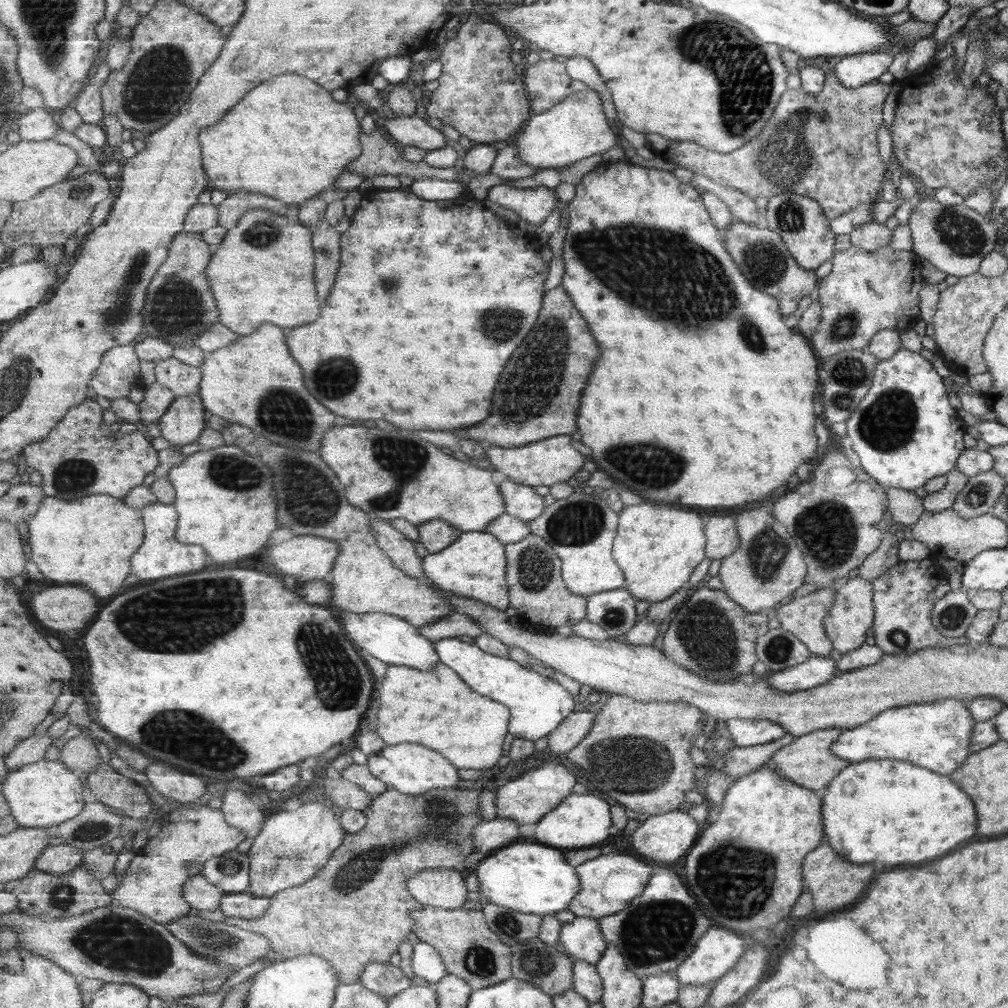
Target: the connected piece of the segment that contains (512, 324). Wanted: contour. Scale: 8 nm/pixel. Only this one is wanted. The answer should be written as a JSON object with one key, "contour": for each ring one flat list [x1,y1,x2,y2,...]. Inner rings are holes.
{"contour":[[393,189,385,192,377,190,361,201,353,224,342,233,342,242,343,268,337,276,337,284,329,296,329,302,321,312,321,318,317,322,295,328,287,340,291,344,291,354,299,364,303,364,309,392,339,416,347,416,353,420,383,418,407,430,451,430,475,426,487,420,493,408,493,394,499,376,503,374,513,352,523,344,523,340,537,323,542,311,550,266,545,264,541,254,537,250,531,250,529,244,525,244,523,236,519,234,519,230,511,228,509,220,493,214,474,198,462,196,451,201,429,201,415,196,414,193]]}

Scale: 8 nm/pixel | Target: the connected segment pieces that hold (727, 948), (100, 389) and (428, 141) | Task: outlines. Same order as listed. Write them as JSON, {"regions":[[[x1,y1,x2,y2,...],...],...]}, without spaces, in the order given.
{"regions":[[[710,928,675,970,682,984,697,986,717,982,743,954,743,940,723,928]],[[123,345,111,348,102,358,102,366,95,371,90,387,110,401,128,397,131,389,142,383,139,362,141,359,136,347]],[[415,115,398,116,382,122,382,125,403,146,415,146,428,152,447,147,448,138,445,134]]]}

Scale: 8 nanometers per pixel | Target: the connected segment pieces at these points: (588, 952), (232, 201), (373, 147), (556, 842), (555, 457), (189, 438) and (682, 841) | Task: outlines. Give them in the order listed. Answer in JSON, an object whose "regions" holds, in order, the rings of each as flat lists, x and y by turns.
{"regions":[[[575,916,571,922,563,925,560,942,561,948,575,960,586,960,593,965,602,959,603,953,608,947,608,942,602,933,598,919,585,916]],[[239,192,229,195,217,207,219,209,218,224,230,231,239,224,242,216,250,210,267,209,271,212,284,215,295,206,277,200,274,197,249,192]],[[374,128,367,135,362,132,360,140,362,141,361,157,353,160,347,168,349,172,366,177,391,174,393,176,411,176,415,181,417,179,438,178,439,180,455,181,459,180,457,168,437,168,429,166,427,162,412,162,399,154,399,150]],[[570,794,555,810,543,816,536,826,537,840,547,846,557,848,583,848,583,846,595,846,603,842,609,836,609,830,613,828,611,806,605,802,603,796,591,796,591,794]],[[571,435,552,436,515,448,492,445,487,447,486,453,493,469,505,475,504,478,530,487,552,487,558,482,567,482,569,478,577,477,582,472,583,464,588,459,579,450,575,450,575,446,571,444]],[[200,394,178,397,160,419,161,436,171,445,197,442,207,426,205,410]],[[675,810,643,818,642,825,633,834,629,848,644,860,651,860,651,862,655,860,659,864,671,864,689,852,695,836,697,836,697,822,688,813]]]}

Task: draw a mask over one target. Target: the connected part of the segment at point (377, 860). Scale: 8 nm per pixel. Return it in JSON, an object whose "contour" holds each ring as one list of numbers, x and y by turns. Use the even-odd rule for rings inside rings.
{"contour":[[438,788,427,794,413,796,403,794,397,789,390,789,383,792,383,794,375,795,372,803,363,811,363,813,367,818,366,825,356,833,346,833,346,838,343,841,342,846,334,852,330,862,327,863,327,868,322,868,322,870,311,880,308,880,306,884,287,888,287,890,279,892,278,895,273,896,271,898,270,910,262,917,247,920,243,917,225,916,224,922,266,936,271,941,273,953,280,954,284,959,294,959,297,956,305,956,309,954,322,956,325,960,329,960,336,968,340,984,355,984,361,982,365,967,370,962,391,962,393,954,399,952,400,944,407,941,407,936,411,936,411,932,414,932,414,920,411,918,409,912,411,912,411,910,421,910,425,907,425,905,412,898,411,892,409,891,410,878,427,869,457,869,463,867,466,865,465,860,476,851,477,844,474,843,474,828,483,822,481,814,479,814,479,792,475,792,475,790,467,792,467,790,459,790,459,788,451,788,451,790,447,790,447,788,439,790]]}

